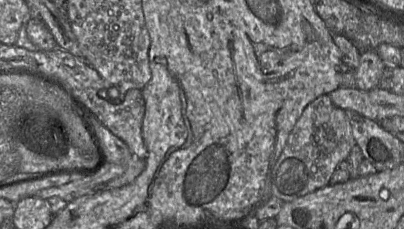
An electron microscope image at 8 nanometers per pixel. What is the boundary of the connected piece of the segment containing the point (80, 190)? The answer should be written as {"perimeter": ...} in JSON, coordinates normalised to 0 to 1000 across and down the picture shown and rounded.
{"perimeter":[[[327,672],[312,721],[272,712],[257,694],[238,755],[200,769],[166,803],[104,825],[87,856],[111,873],[139,856],[176,882],[215,847],[317,808],[354,751],[359,725],[359,694],[334,672]]]}

